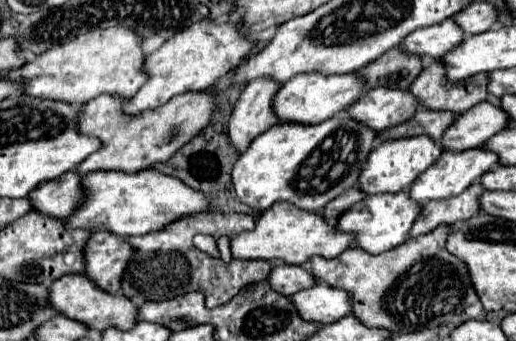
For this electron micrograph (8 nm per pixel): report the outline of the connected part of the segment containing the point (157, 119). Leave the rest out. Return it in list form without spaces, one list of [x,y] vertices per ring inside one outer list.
[[[207,88],[199,92],[173,96],[167,104],[155,110],[145,110],[141,114],[127,114],[123,110],[123,104],[127,100],[113,100],[113,96],[97,96],[97,100],[91,100],[83,108],[81,132],[97,136],[103,142],[103,148],[91,154],[87,160],[83,160],[77,170],[81,174],[93,170],[137,172],[153,164],[167,162],[173,156],[173,152],[179,152],[181,146],[189,144],[189,140],[193,140],[193,136],[201,132],[201,128],[209,126],[215,112],[215,100],[217,92],[213,88]]]

